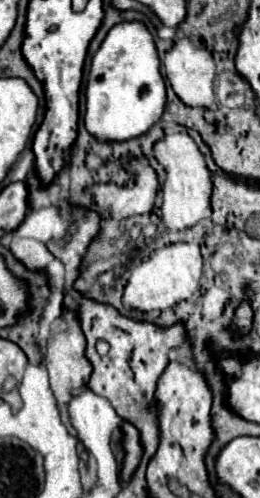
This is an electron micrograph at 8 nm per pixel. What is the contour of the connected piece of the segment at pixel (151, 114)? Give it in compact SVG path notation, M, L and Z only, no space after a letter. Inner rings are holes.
M142 23L114 25L92 59L88 85L86 85L86 115L84 115L86 131L102 143L128 141L128 139L140 137L154 123L158 123L164 111L164 103L166 103L166 85L160 75L160 59L158 59L156 45L152 41L150 31Z

